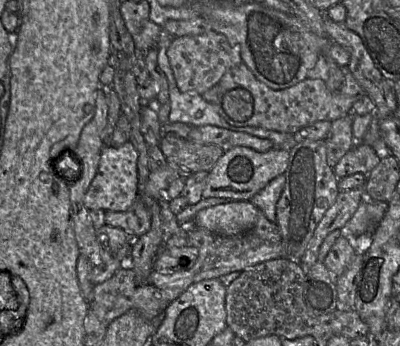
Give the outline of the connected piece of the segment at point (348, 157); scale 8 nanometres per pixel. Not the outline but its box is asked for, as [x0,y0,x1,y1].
[334,144,381,178]

